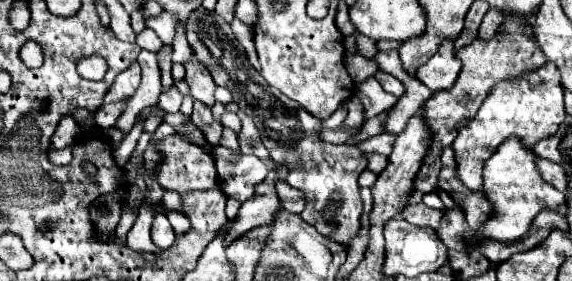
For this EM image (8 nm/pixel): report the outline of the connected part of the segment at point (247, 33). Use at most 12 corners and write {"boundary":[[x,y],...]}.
{"boundary":[[241,20],[231,22],[235,38],[245,48],[249,62],[259,70],[253,28]]}

